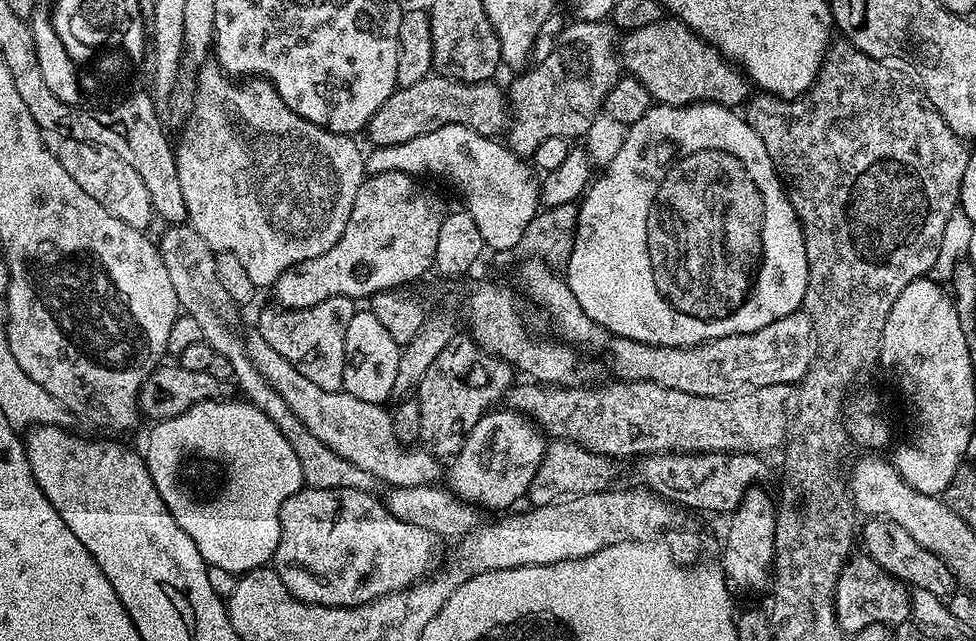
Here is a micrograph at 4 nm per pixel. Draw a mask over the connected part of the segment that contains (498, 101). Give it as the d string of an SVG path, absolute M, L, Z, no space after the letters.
M429 74L422 78L422 82L414 82L414 86L397 88L378 106L378 110L373 114L368 122L366 135L373 141L375 147L398 146L410 142L410 138L418 138L422 134L430 134L430 130L438 130L438 126L453 124L454 126L466 126L483 136L493 138L499 137L507 129L510 123L510 105L503 87L499 88L496 82L485 82L483 84L467 84L451 80L439 74Z

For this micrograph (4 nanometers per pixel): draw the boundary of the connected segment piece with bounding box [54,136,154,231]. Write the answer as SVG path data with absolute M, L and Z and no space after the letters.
M63 137L55 147L55 154L66 174L73 178L90 198L94 198L100 206L105 206L110 214L114 214L120 221L126 222L131 228L145 231L150 220L154 218L150 192L143 185L142 178L129 165L118 158L113 151L106 150L97 144L90 144L85 140Z

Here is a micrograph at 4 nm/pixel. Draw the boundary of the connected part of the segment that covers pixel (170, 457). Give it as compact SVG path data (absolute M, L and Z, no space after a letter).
M243 398L207 400L178 418L161 420L151 425L148 449L143 449L148 473L170 510L174 522L194 538L204 563L233 574L252 572L271 561L280 541L282 502L305 487L298 454L278 430L278 426L255 403Z

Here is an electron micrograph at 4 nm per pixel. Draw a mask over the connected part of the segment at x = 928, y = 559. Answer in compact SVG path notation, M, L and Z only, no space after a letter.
M865 519L862 524L862 544L863 540L863 551L875 564L882 566L884 572L889 572L903 585L913 589L930 590L930 594L941 598L951 597L957 587L958 581L946 566L946 562L930 550L926 550L922 542L914 542L914 538L910 538L910 534L902 530L902 526L889 520Z

